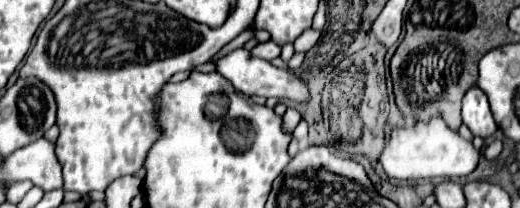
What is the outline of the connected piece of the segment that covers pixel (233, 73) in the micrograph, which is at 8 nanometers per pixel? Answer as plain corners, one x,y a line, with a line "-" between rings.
237,48
225,56
221,56
217,62
215,62
215,70
225,76
235,88
237,92
243,92
247,96
265,96
265,98
281,98
281,100
295,100
295,102
305,102
309,98
309,90
307,90
307,84
303,80
299,80
297,76
293,76
289,70
281,70
281,68
275,68
271,62
265,62
261,58
255,58
251,56
249,50
245,48

